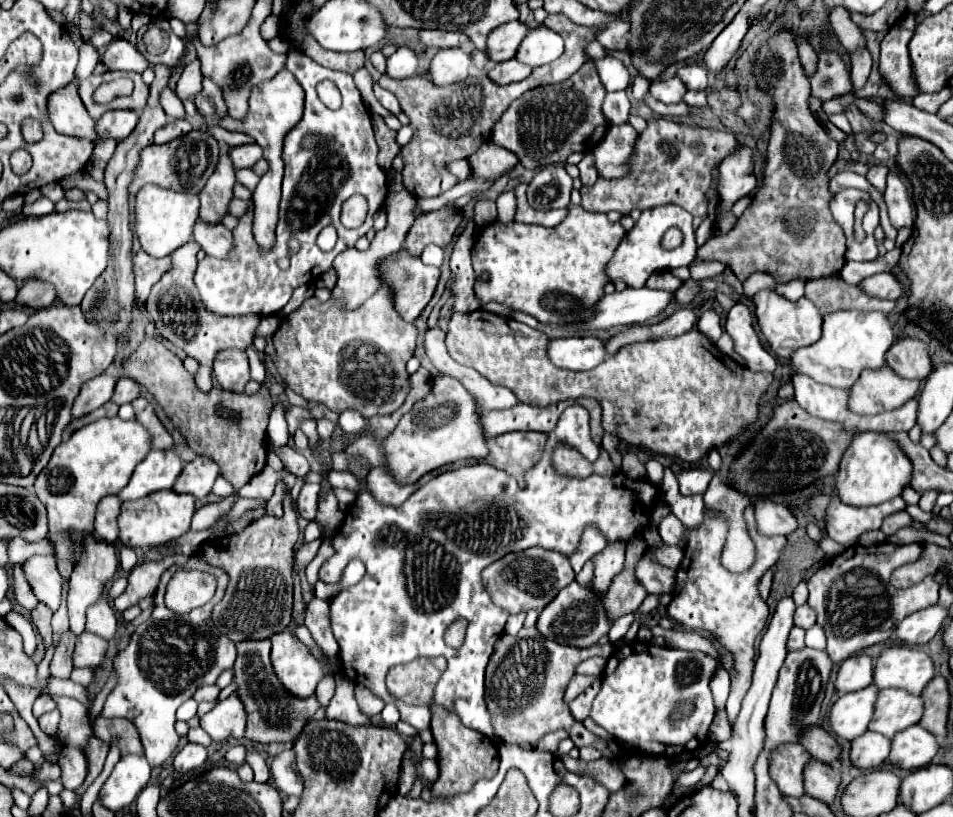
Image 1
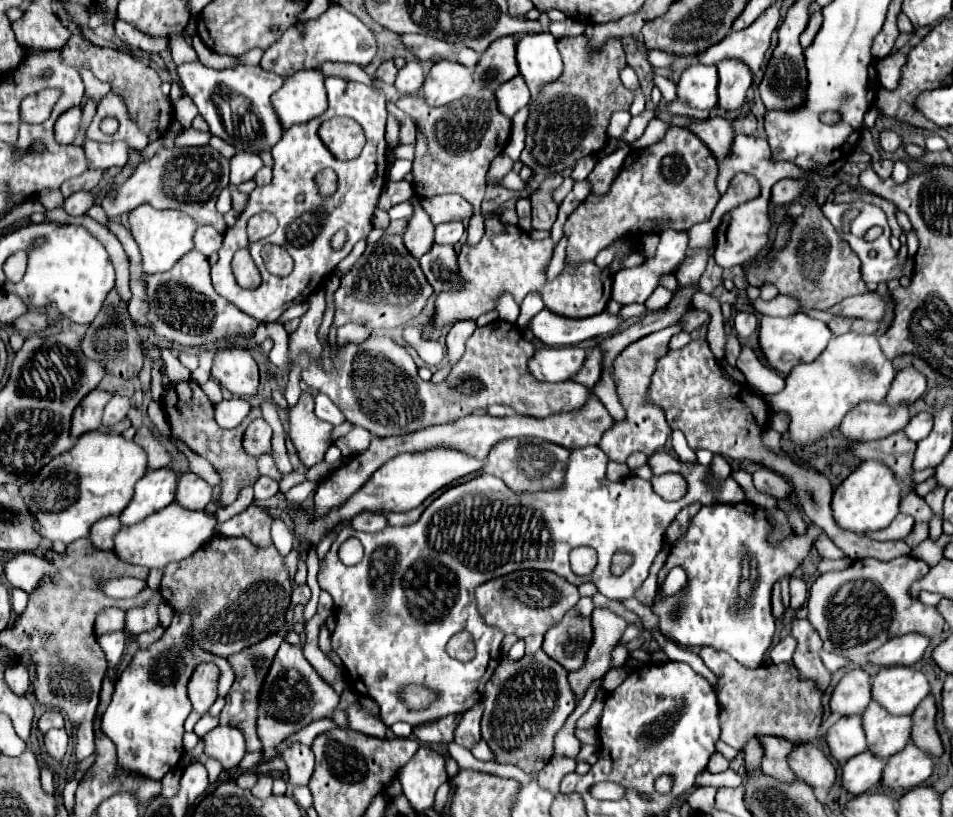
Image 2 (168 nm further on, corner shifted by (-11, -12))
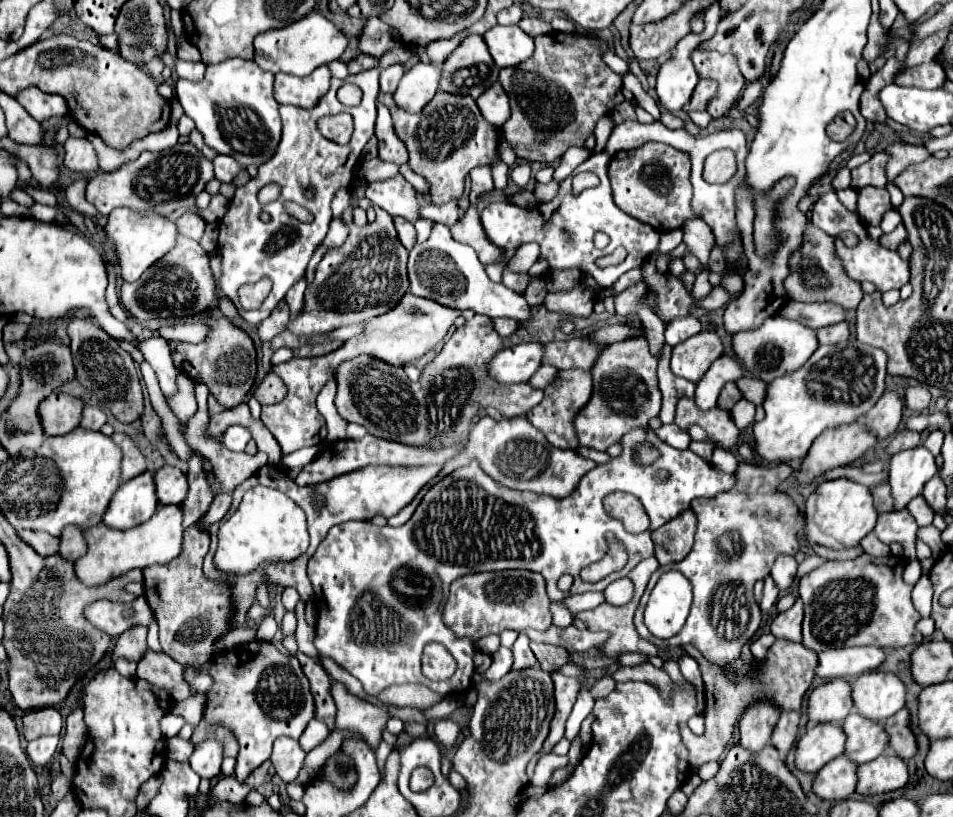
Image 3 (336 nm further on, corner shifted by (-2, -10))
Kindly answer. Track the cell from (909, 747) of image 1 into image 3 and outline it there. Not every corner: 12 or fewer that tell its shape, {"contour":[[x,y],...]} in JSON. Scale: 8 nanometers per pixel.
{"contour":[[883,754],[857,768],[861,796],[893,792],[909,778],[907,764]]}

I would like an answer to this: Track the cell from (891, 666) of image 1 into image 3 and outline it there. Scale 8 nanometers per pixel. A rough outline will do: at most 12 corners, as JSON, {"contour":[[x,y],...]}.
{"contour":[[865,672],[851,684],[863,718],[885,722],[905,706],[891,672]]}

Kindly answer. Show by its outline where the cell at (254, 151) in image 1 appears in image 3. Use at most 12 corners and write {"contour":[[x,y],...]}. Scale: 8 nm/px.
{"contour":[[217,154],[213,160],[215,178],[233,182],[241,166],[235,158]]}

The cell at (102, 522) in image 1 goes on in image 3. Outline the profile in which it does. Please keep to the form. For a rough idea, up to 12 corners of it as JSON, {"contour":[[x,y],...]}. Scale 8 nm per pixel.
{"contour":[[63,528],[57,554],[77,560],[87,552],[83,530]]}

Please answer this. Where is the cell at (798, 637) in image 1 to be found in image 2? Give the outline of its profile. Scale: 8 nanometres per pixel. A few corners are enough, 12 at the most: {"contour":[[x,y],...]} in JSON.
{"contour":[[782,638],[770,652],[774,664],[792,662],[796,640]]}

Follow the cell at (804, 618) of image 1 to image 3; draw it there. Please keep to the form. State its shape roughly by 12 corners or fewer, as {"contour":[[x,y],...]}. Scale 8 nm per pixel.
{"contour":[[803,602],[775,616],[775,638],[801,642]]}

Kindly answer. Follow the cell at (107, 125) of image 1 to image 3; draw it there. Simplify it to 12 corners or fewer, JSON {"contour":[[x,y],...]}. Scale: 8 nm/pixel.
{"contour":[[87,138],[63,144],[63,168],[95,172],[95,150]]}

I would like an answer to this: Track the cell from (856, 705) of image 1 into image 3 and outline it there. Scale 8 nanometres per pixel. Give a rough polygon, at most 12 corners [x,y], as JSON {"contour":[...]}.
{"contour":[[841,724],[809,726],[795,746],[795,768],[819,772],[843,754]]}

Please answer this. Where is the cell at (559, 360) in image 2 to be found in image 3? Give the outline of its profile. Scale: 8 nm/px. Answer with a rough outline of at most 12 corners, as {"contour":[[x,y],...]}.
{"contour":[[539,342],[503,348],[487,364],[491,380],[527,382],[541,366]]}

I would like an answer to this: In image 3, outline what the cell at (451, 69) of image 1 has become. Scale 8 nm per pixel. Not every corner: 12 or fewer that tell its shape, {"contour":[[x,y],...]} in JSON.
{"contour":[[417,62],[399,82],[393,100],[421,112],[439,90],[439,66]]}

